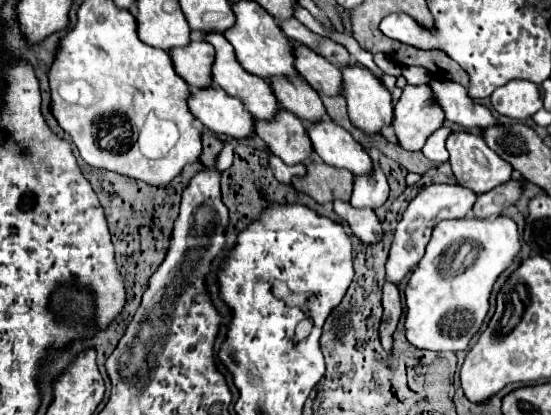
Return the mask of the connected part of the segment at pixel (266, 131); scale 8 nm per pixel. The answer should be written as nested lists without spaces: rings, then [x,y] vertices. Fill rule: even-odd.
[[[280,110],[276,120],[256,120],[256,136],[260,136],[270,152],[286,164],[306,164],[312,158],[312,144],[306,126],[288,110]]]

